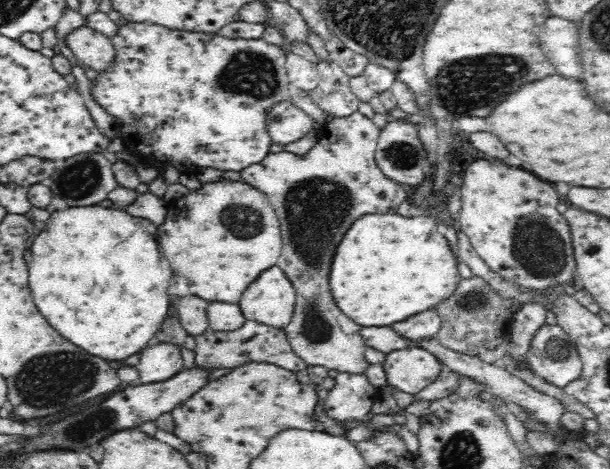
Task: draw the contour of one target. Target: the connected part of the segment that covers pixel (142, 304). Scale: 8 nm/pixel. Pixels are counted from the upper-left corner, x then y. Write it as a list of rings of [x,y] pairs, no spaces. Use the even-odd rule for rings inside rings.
[[[104,204],[82,206],[80,208],[68,207],[65,210],[54,211],[46,221],[46,228],[29,241],[32,260],[27,263],[28,288],[30,288],[30,296],[32,296],[34,304],[36,304],[36,308],[40,310],[40,314],[46,318],[46,322],[62,338],[70,340],[72,344],[76,344],[78,348],[86,350],[88,354],[92,354],[96,358],[102,358],[106,362],[120,362],[120,360],[136,356],[144,347],[155,341],[156,334],[158,334],[160,326],[166,319],[168,308],[170,308],[170,298],[168,298],[166,288],[168,288],[168,280],[172,276],[172,268],[168,264],[168,258],[166,258],[164,250],[160,250],[158,234],[159,226],[154,221],[146,217],[134,216],[126,211],[112,209]]]

